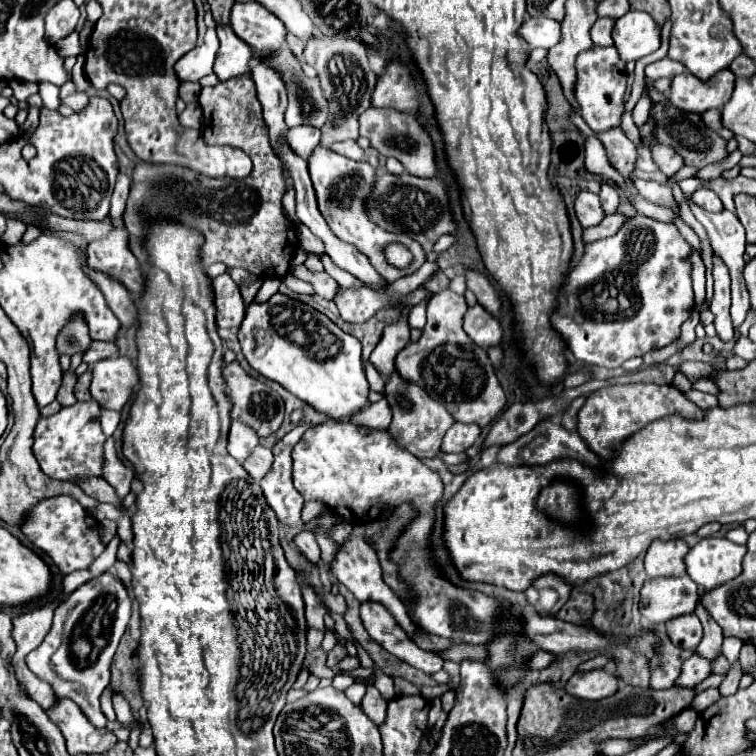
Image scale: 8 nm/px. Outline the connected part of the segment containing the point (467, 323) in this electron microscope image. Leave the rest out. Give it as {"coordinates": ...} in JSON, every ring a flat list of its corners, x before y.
{"coordinates":[[481,305,467,309,463,315,463,329,479,347,497,347,505,341,499,321,495,321,493,315,487,313]]}

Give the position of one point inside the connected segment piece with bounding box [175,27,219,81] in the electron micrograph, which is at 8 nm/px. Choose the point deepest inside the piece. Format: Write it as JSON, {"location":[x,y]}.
{"location":[197,63]}

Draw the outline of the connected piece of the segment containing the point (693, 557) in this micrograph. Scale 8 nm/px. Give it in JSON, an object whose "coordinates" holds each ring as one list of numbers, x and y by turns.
{"coordinates":[[725,537,701,539,685,557,687,573,703,589,715,589,741,573,745,553,745,545,735,545]]}

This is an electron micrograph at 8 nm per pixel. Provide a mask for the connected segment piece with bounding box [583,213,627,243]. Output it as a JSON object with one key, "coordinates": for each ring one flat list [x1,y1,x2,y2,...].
{"coordinates":[[613,213,613,215,607,215,599,225,595,227,589,227,589,229,583,229,583,241,585,243,591,243,591,241,597,241,597,239,605,239,605,237,611,237,619,231,619,227,627,221,625,215,621,213]]}

